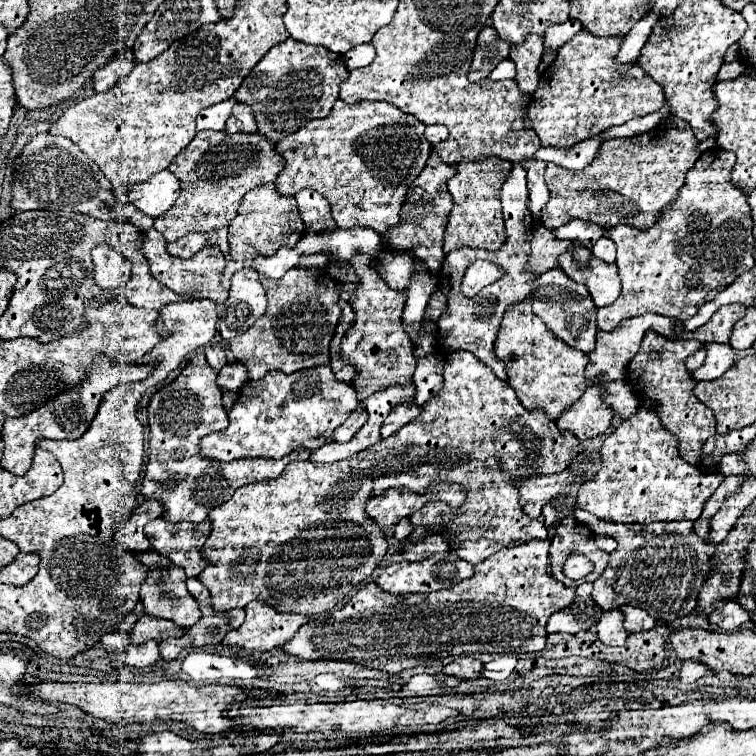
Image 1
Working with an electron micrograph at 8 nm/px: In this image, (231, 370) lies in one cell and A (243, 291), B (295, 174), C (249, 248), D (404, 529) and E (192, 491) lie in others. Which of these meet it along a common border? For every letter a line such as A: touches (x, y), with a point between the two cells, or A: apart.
A: apart
B: apart
C: apart
D: apart
E: touches (216, 381)

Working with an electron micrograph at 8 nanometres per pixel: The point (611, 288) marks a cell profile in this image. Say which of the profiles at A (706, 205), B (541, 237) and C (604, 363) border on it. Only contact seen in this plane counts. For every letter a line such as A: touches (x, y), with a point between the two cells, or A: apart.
A: touches (620, 288)
B: touches (560, 255)
C: apart

